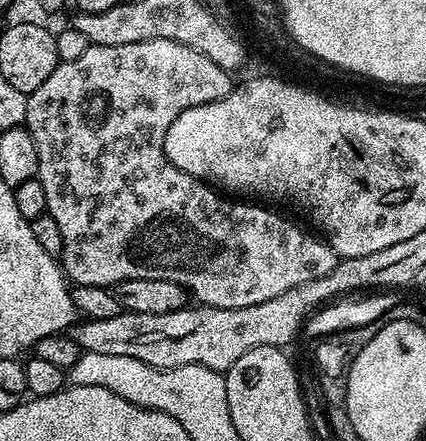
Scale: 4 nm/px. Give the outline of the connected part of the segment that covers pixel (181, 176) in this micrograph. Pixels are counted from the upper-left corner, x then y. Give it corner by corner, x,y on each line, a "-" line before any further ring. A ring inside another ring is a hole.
155,39
154,41
138,41
134,45
102,45
101,47
89,45
86,53
82,53
82,57
77,57
75,61
59,63
54,73
50,73
50,77
46,77
46,81
42,81
42,85
38,85
38,89
34,89
34,93
28,96
26,126
30,137
34,137
34,149
38,149
36,178
42,181
42,189
46,189
46,205
48,206
46,213
54,217
54,221
58,221
58,230
62,233
62,253
59,256
62,260
62,270
75,286
94,285
112,289
117,283
126,281
130,277
150,277
162,281
174,281
179,287
187,289
197,304
222,309
242,309
246,305
258,305
262,301
270,301
278,297
280,293
286,293
288,289
306,285
306,281
326,277
335,269
338,256
331,245
319,234
311,230
303,231
294,220
287,219
286,216
279,215
276,211
271,211
271,209
276,210
271,206
261,205
256,201
233,201
225,197
219,190
205,183
203,179
195,179
190,173
178,169
166,157
164,142
174,117
178,117
178,113
194,105
206,105
210,101
226,98
234,86
232,79
233,76
229,72
214,65
210,57
202,57
202,53
198,53
195,49
190,49
186,45
178,45
178,41
-
95,95
101,95
108,102
108,108
105,109
100,123
95,123
88,116
87,109
84,108
88,99
94,98

